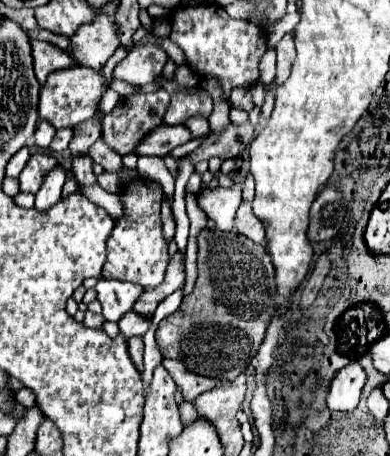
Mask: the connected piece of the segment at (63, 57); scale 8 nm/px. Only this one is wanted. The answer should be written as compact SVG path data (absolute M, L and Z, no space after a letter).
M31 41L33 47L33 65L35 65L35 75L39 83L45 83L47 75L65 67L73 65L73 59L67 51L61 51L59 47L45 43L45 41Z

